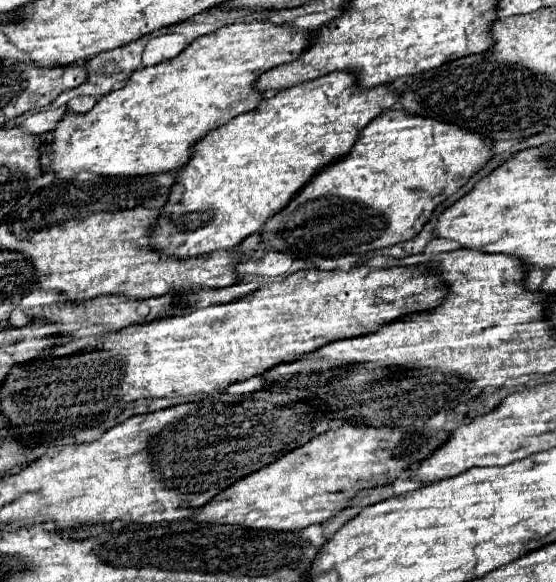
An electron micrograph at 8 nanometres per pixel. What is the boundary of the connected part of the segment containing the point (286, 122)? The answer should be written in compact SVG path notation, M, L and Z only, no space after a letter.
M335 71L263 99L255 111L231 119L195 145L189 163L179 169L179 183L173 185L169 203L163 207L153 237L155 247L175 257L197 257L239 245L245 237L257 233L269 217L285 209L303 185L307 185L325 165L345 157L355 145L361 129L373 121L373 117L397 105L399 99L401 93L391 87L391 83L361 89L351 71Z

